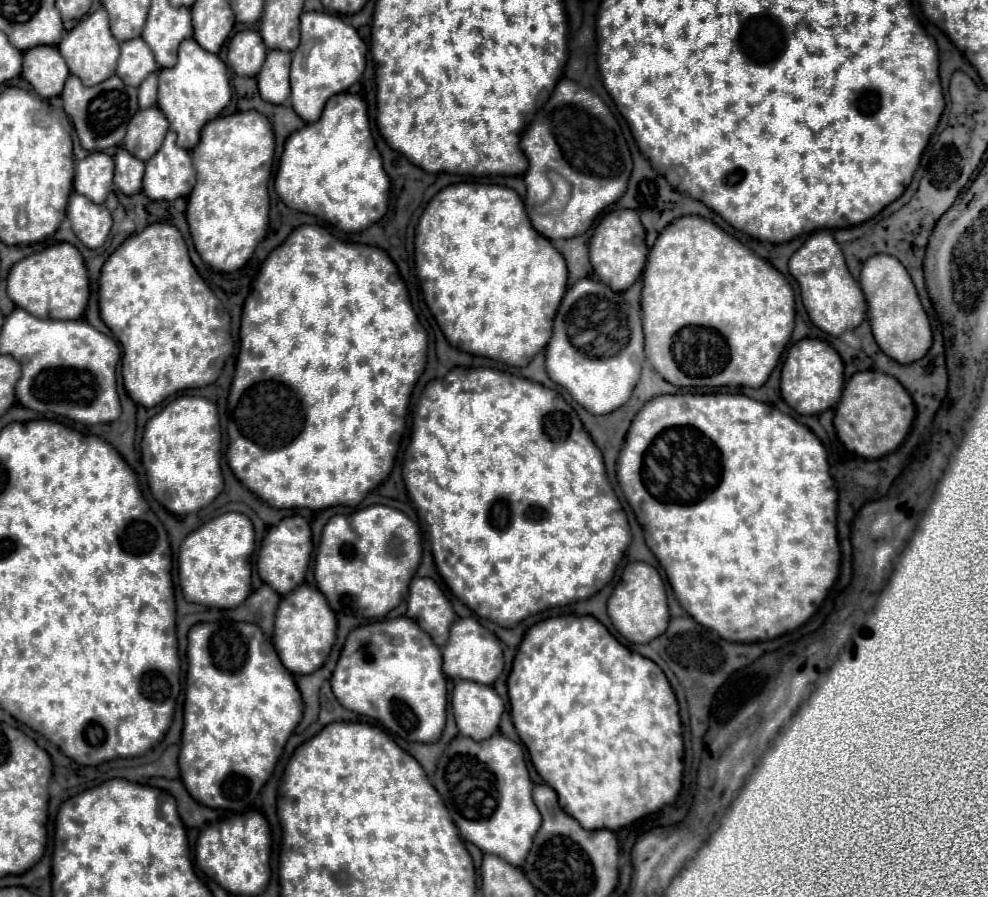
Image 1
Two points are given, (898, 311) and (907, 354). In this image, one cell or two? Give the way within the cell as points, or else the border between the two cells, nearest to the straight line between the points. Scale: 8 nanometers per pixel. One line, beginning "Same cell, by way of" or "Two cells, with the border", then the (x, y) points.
Same cell, by way of (903, 336)

